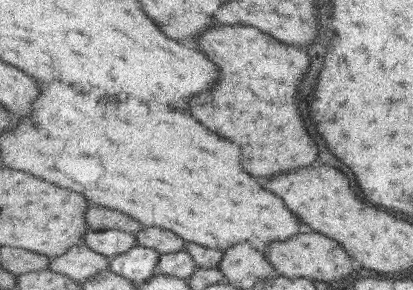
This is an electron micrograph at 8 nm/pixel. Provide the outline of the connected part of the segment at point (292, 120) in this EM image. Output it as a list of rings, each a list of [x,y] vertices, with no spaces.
[[[213,26],[199,34],[199,50],[205,52],[221,70],[219,82],[205,94],[193,96],[189,108],[197,120],[201,120],[213,132],[219,130],[223,138],[231,138],[243,148],[241,164],[245,172],[253,176],[273,176],[283,170],[295,170],[309,166],[317,160],[319,148],[315,148],[307,124],[303,120],[299,86],[303,76],[311,70],[311,58],[307,52],[301,52],[293,46],[281,44],[277,38],[253,28],[253,26]]]

